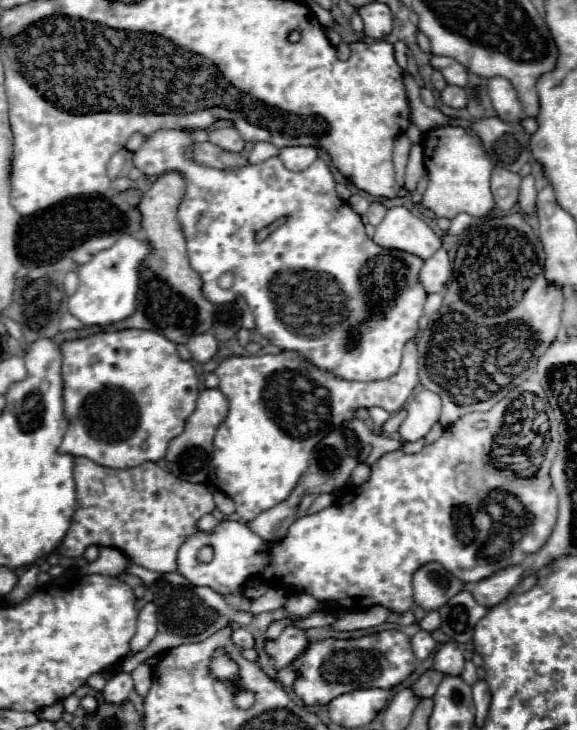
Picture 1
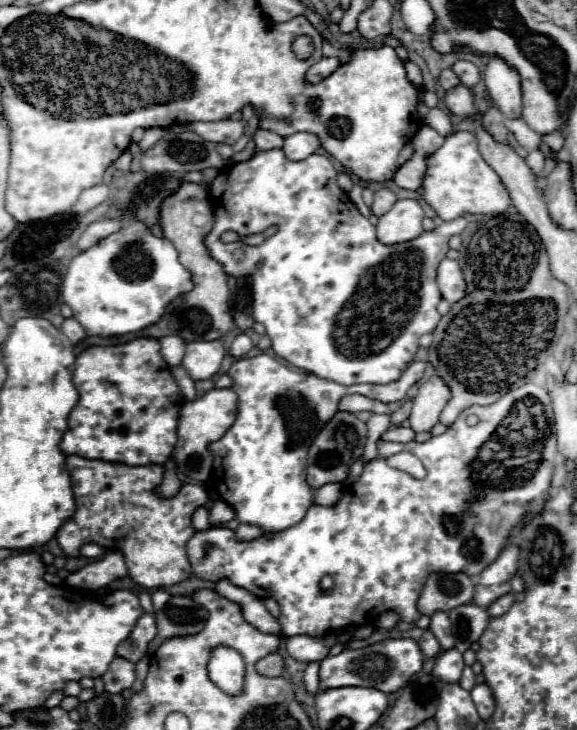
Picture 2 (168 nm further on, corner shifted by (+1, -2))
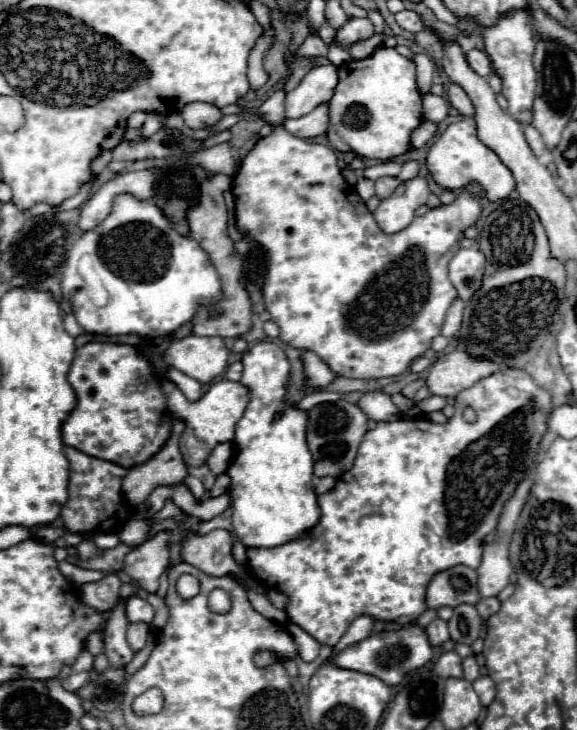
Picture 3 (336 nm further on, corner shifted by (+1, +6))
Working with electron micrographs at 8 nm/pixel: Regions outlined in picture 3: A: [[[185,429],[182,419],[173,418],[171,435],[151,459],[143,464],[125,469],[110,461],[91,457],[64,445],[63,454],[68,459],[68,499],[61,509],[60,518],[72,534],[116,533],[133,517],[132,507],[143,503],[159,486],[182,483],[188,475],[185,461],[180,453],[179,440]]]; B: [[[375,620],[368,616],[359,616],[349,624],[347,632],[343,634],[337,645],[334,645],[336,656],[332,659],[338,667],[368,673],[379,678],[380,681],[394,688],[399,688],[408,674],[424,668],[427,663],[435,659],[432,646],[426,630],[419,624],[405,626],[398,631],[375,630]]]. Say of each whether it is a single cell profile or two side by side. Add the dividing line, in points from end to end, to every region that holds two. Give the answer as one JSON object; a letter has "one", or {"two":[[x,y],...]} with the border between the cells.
{"A":{"two":[[128,469],[121,481],[120,489],[125,502],[131,508]]},"B":{"two":[[375,630],[361,640],[349,644],[336,654]]}}

